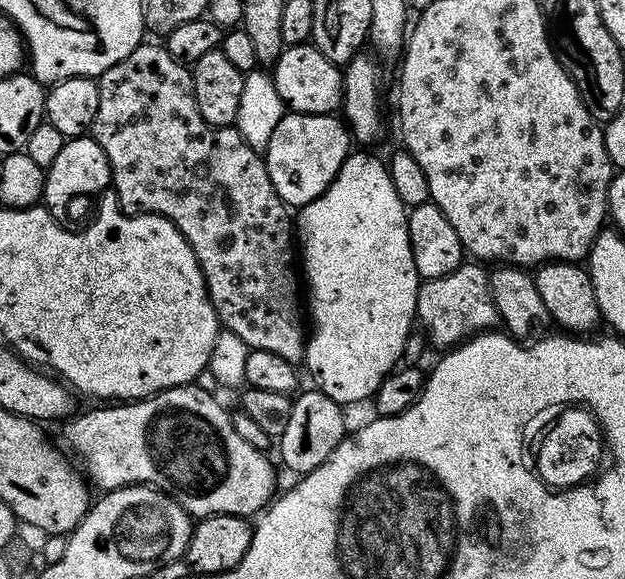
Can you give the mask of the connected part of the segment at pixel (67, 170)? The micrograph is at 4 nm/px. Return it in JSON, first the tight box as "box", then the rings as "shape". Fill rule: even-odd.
{"box":[42,136,111,224],"shape":[[[90,136],[66,139],[61,152],[57,156],[57,160],[53,160],[53,164],[46,167],[45,173],[47,179],[43,185],[42,201],[47,209],[51,211],[54,218],[60,219],[67,224],[75,224],[71,222],[77,221],[90,206],[92,209],[93,199],[111,186],[109,160],[105,156],[105,152],[101,152],[101,144],[97,144],[94,138]]]}

